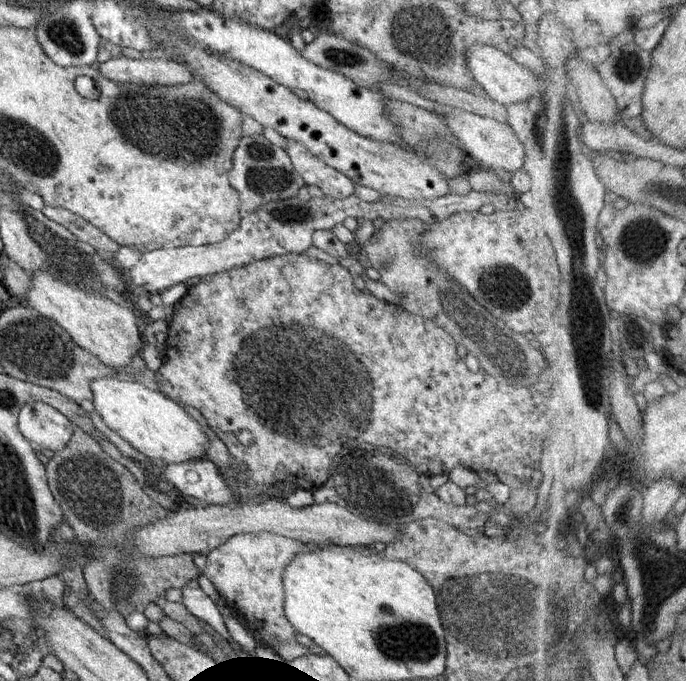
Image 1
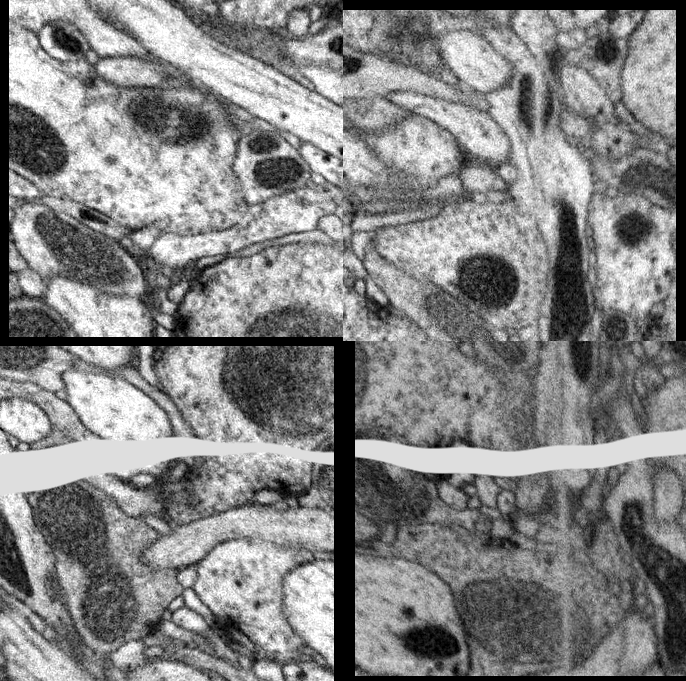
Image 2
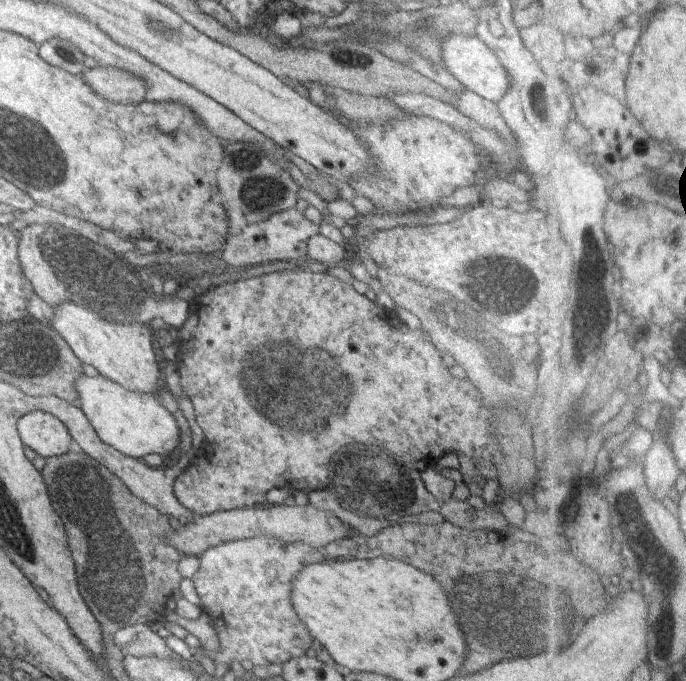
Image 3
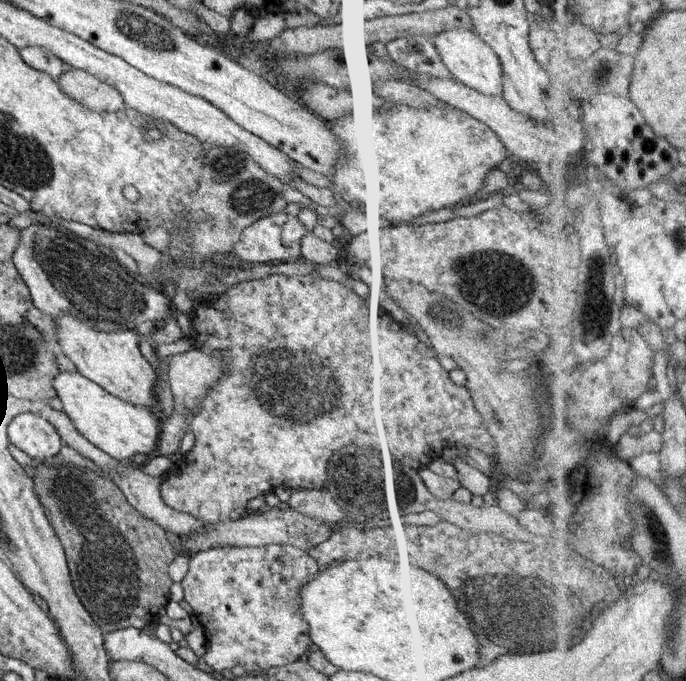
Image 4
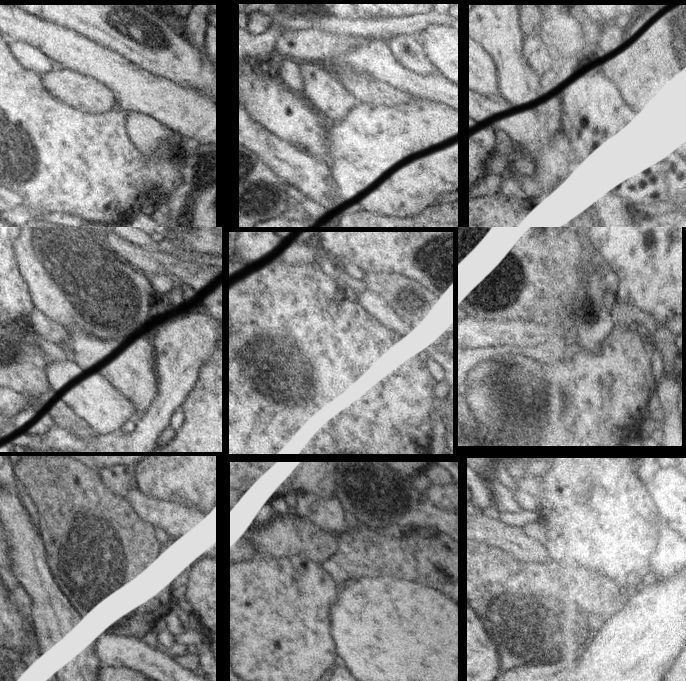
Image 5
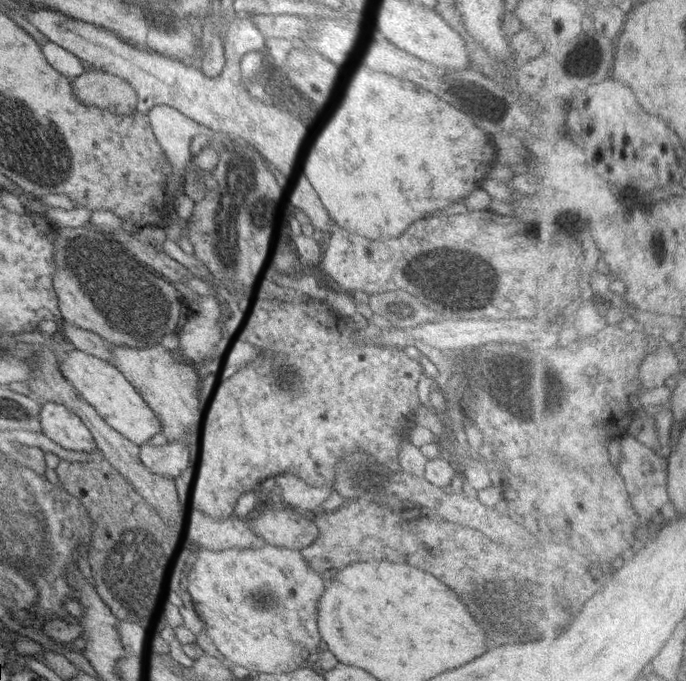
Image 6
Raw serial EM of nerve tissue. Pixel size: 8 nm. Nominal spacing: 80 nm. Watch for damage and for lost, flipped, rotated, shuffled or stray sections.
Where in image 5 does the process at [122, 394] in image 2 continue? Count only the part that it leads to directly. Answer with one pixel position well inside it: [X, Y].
[102, 407]

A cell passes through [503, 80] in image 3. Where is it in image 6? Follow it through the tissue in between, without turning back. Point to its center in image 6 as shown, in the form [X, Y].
[414, 28]

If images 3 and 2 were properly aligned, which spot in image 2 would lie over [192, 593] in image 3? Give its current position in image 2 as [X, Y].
[192, 602]

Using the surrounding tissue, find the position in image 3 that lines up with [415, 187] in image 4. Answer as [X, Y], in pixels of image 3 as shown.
[410, 188]

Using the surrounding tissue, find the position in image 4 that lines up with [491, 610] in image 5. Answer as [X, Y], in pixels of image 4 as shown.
[477, 595]

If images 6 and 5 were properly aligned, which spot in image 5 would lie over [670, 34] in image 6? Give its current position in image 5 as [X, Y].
[653, 33]

